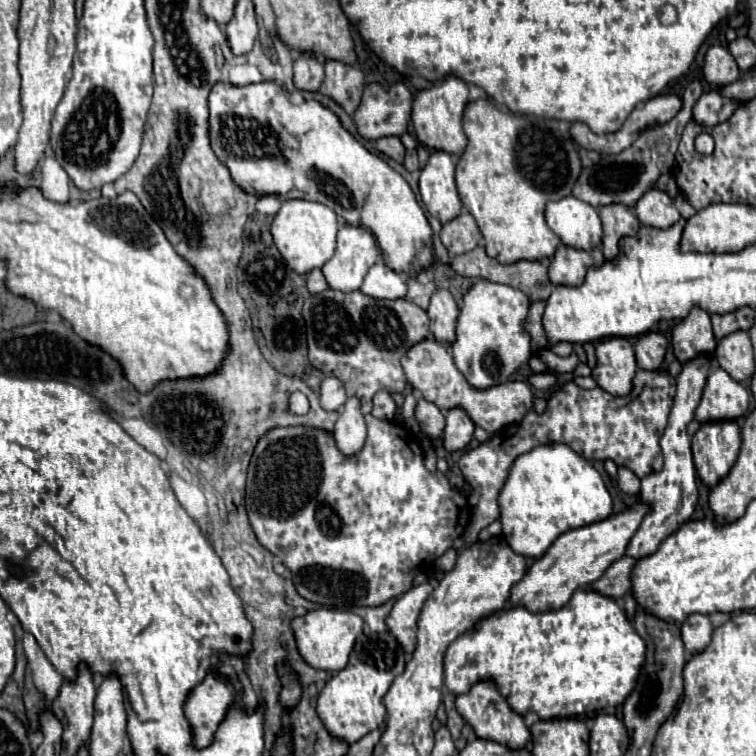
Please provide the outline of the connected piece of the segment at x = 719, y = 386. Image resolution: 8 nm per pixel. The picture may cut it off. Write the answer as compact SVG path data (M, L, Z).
M714 368L708 374L702 400L696 408L698 422L714 422L716 418L740 418L748 412L747 389L730 378L722 368Z

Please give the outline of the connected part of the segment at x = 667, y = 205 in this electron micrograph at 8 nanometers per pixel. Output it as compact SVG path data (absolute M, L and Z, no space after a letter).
M648 190L634 206L634 214L644 226L652 228L670 228L680 220L680 214L672 202L672 198L662 190Z

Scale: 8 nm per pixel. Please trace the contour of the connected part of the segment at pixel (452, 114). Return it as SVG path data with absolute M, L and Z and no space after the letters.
M448 74L440 84L432 84L426 90L420 90L412 100L412 124L418 140L426 148L444 150L448 154L460 156L466 148L466 136L462 130L462 112L468 102L468 84L454 74Z

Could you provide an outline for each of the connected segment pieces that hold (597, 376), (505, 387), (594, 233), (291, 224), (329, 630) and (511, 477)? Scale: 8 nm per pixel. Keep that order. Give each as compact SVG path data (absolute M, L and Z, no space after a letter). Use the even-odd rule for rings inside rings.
M606 338L596 344L596 368L592 370L592 378L602 390L612 396L628 394L636 368L634 350L626 338Z
M424 340L412 346L412 350L408 350L408 354L402 358L402 368L412 388L422 392L422 396L428 402L434 402L440 410L462 408L476 426L488 432L498 432L502 426L520 422L520 418L532 408L534 396L528 384L524 382L504 382L504 384L496 384L484 390L472 388L466 382L466 378L458 372L458 368L454 366L452 354L444 346L440 346L436 340Z
M574 196L548 202L546 224L562 240L562 244L578 250L592 250L602 240L598 210Z
M286 200L274 216L270 232L288 266L298 274L308 274L314 268L322 268L334 256L338 226L338 214L332 208L310 200Z
M327 607L312 610L306 616L292 620L292 630L296 634L296 642L302 658L310 666L316 666L328 672L338 672L348 664L348 656L354 648L356 638L362 634L362 626L364 626L364 620L358 614L350 610Z
M544 444L544 446L532 448L530 452L520 454L514 460L508 472L508 478L500 490L498 506L500 506L502 534L506 542L512 546L512 550L516 550L516 554L522 554L522 556L540 558L560 534L572 528L608 518L612 512L612 498L604 486L602 476L594 470L594 466L588 460L580 458L566 444Z

